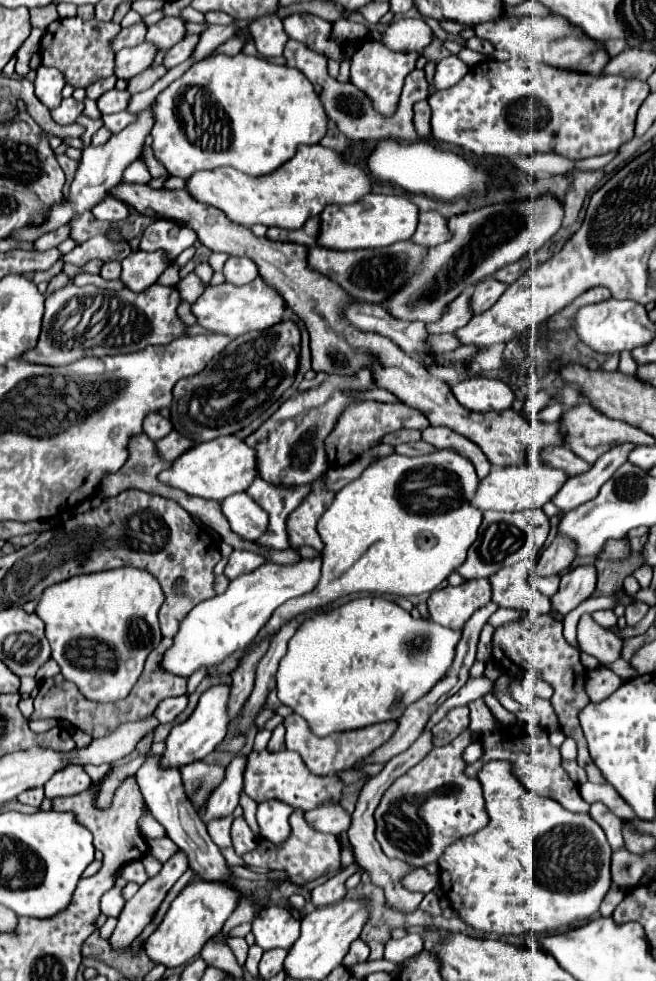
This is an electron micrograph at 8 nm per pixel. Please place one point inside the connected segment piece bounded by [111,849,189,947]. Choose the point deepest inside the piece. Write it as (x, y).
(137, 913)

